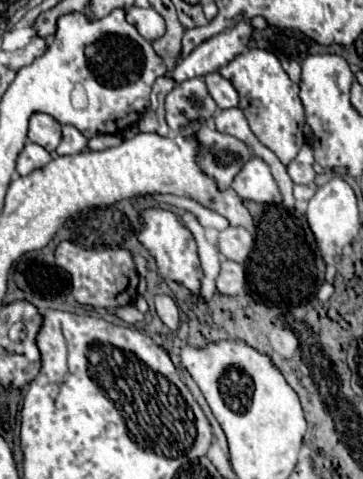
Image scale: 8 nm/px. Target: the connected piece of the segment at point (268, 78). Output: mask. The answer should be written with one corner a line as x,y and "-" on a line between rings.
250,49
246,53
236,55
236,59
224,65
220,73
238,91
240,97
238,109
242,109
244,117
248,119
252,133
260,139
260,143
264,143
270,151
274,151
284,165
288,165
304,145
302,129
306,117
302,101
298,99
298,85
290,81
278,57
266,49

